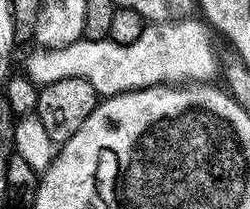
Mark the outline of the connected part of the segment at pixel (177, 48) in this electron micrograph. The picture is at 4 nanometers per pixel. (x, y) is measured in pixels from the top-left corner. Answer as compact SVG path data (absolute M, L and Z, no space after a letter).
M197 20L146 24L143 35L130 46L117 45L110 39L84 39L62 49L38 48L37 53L30 55L24 72L38 87L54 85L63 79L87 79L87 83L91 83L98 95L105 99L118 97L121 93L137 93L141 89L209 83L221 65L217 62L210 26L204 20Z

